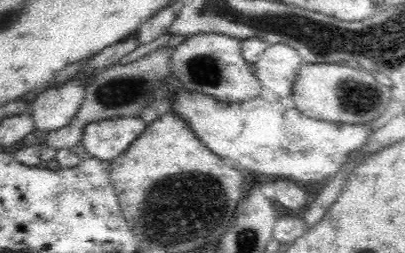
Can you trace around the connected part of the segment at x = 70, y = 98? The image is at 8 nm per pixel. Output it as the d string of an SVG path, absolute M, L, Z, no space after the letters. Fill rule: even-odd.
M70 78L64 86L50 88L40 94L34 102L30 113L35 122L35 128L47 134L60 130L72 122L76 112L80 110L84 100L86 85L84 80Z

